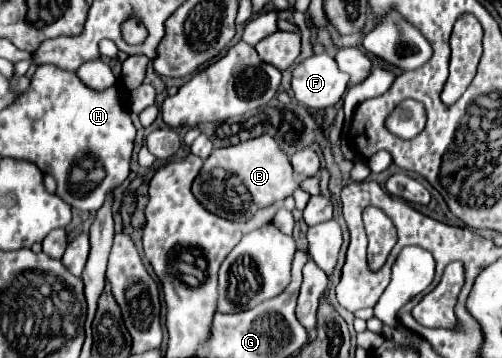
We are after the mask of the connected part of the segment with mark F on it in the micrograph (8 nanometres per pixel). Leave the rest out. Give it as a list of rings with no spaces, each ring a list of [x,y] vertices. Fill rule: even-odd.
[[[315,54],[293,70],[291,88],[295,98],[307,108],[325,110],[335,106],[347,92],[349,76],[337,68],[329,54]]]

